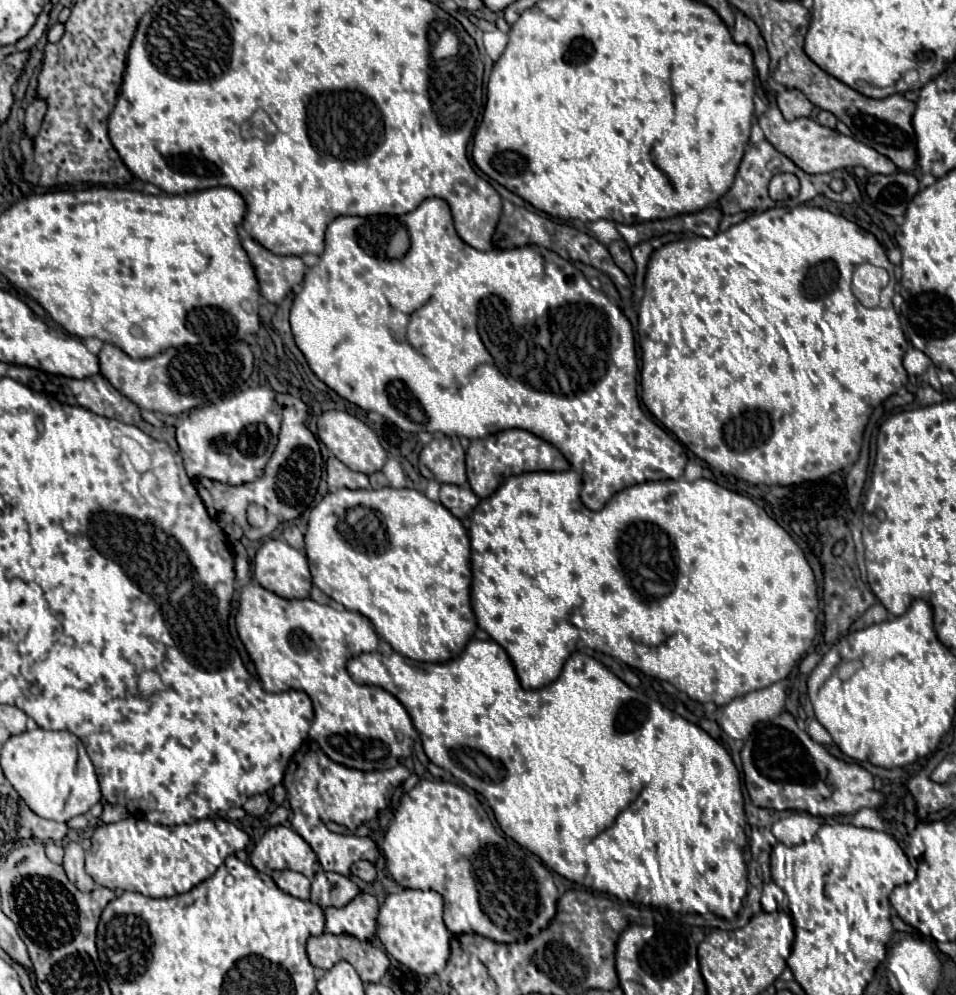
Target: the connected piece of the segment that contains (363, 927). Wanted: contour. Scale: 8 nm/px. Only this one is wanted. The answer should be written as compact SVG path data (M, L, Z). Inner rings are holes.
M361 893L347 907L325 909L325 929L333 935L353 935L359 941L375 941L377 911L377 899L369 893Z

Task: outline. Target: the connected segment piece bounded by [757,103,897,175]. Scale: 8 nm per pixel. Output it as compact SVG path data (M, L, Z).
M769 103L767 111L757 119L759 127L765 133L765 139L785 157L789 157L799 169L803 169L805 173L817 175L817 173L831 173L835 169L847 169L847 167L855 167L855 153L859 155L859 165L863 165L869 173L883 173L883 175L891 175L897 171L895 163L891 159L887 159L885 155L879 155L875 149L857 143L855 139L849 139L829 127L819 125L817 121L809 119L809 117L801 117L795 121L785 121L779 107L775 103Z

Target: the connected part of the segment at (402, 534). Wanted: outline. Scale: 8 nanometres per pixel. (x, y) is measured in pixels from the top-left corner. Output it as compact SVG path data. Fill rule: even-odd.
M383 487L383 489L335 489L331 493L327 493L321 499L321 503L315 505L309 511L307 531L305 531L305 553L307 553L313 583L325 595L329 595L337 603L345 605L345 609L365 615L373 623L379 637L383 637L397 653L401 653L401 655L405 655L413 661L441 663L441 661L447 661L447 659L455 659L455 655L459 655L459 651L463 651L463 647L467 645L467 641L471 639L471 635L477 627L473 609L469 605L469 593L471 593L471 561L469 561L469 555L471 555L471 547L469 547L467 529L441 503L435 503L435 501L427 499L423 493L419 493L415 489L393 489L393 487Z

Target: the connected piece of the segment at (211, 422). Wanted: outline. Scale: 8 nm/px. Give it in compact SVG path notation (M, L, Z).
M267 387L245 389L221 401L219 405L211 403L199 409L191 409L177 425L177 445L179 445L179 455L183 459L183 467L189 477L207 477L207 479L229 483L229 485L241 485L241 483L253 481L259 475L263 475L263 467L267 465L277 445L279 425L281 425L281 415L275 401L275 391Z

